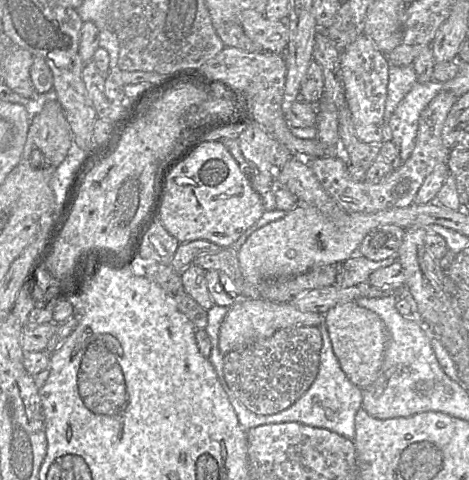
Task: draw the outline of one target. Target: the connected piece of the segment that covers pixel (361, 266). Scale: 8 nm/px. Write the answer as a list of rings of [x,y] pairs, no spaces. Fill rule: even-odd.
[[[359,254],[338,265],[337,279],[334,285],[351,287],[368,282],[369,276],[376,270],[388,267],[397,261],[397,256],[390,256],[381,261],[372,261]]]

